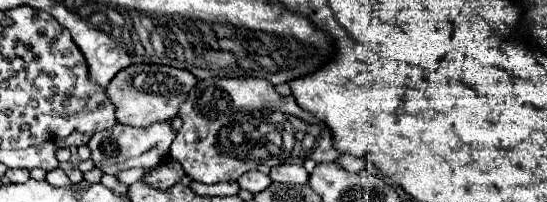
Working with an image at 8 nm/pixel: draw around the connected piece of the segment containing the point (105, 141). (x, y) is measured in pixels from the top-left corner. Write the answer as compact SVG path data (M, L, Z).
M155 122L145 128L135 128L135 126L125 126L125 124L115 124L103 132L97 132L89 140L89 150L91 150L91 160L93 164L105 172L105 174L117 174L121 170L129 168L153 168L157 166L163 158L169 156L169 146L175 140L177 132L171 128L169 122Z

